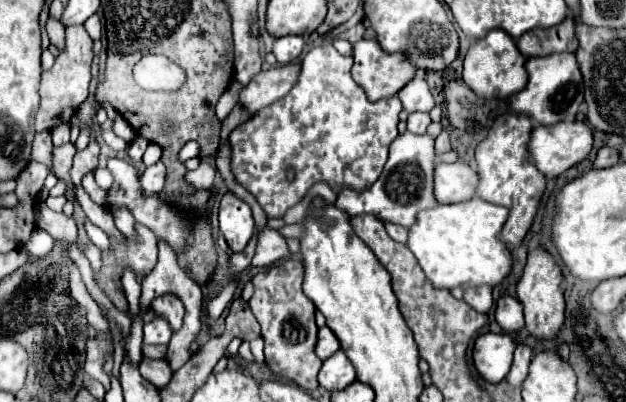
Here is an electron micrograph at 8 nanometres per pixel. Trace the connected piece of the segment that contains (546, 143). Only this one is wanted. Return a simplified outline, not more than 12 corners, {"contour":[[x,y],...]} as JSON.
{"contour":[[584,122],[532,130],[528,152],[544,174],[560,176],[592,148]]}

